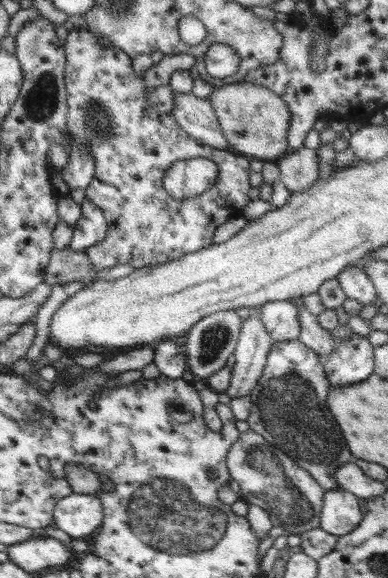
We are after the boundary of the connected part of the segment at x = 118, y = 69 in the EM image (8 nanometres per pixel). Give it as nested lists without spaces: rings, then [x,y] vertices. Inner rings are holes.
[[[75,27],[68,33],[64,48],[69,143],[75,142],[78,146],[89,148],[94,157],[94,180],[84,194],[85,198],[102,209],[107,222],[106,238],[84,250],[93,269],[100,271],[117,264],[130,264],[136,269],[152,267],[212,245],[216,228],[232,217],[241,217],[250,203],[249,158],[230,150],[204,146],[182,130],[170,113],[159,116],[146,99],[148,91],[168,85],[174,72],[189,71],[196,59],[188,54],[164,55],[159,64],[153,64],[140,77],[134,73],[132,60],[122,50],[102,46],[90,30]],[[191,158],[207,158],[215,162],[219,170],[218,178],[206,192],[194,198],[176,200],[162,188],[162,179],[174,162]]]

